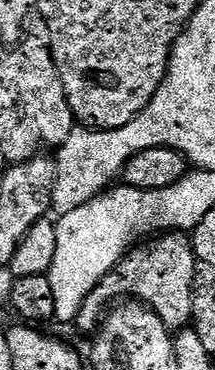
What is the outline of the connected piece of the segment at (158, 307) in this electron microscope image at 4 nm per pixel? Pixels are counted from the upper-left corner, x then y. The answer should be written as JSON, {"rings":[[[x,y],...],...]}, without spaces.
{"rings":[[[164,233],[148,242],[133,246],[120,260],[120,264],[110,269],[106,277],[102,277],[102,281],[92,290],[90,297],[82,301],[82,309],[78,309],[74,317],[78,330],[95,332],[109,308],[125,297],[139,301],[154,313],[158,313],[160,320],[170,329],[184,329],[191,324],[196,272],[196,254],[191,238],[184,233]]]}

